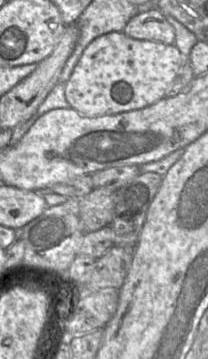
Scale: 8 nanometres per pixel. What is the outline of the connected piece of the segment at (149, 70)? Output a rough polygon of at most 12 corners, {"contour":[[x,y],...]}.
{"contour":[[109,32],[65,83],[86,117],[168,96],[188,59],[174,44]]}

